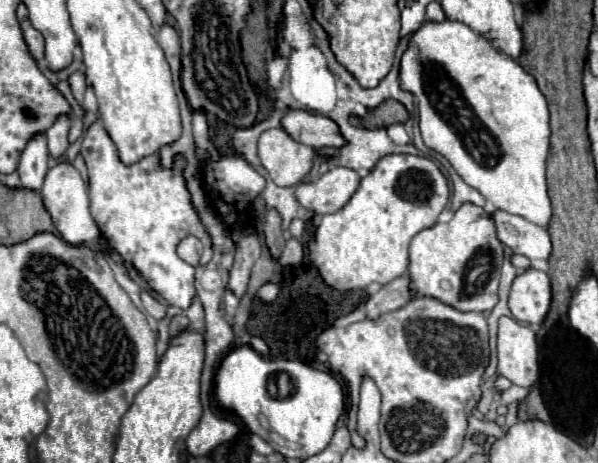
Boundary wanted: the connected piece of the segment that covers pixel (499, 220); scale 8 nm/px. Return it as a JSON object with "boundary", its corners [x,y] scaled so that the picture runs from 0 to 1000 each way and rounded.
{"boundary":[[[843,454],[823,458],[833,514],[860,549],[876,549],[886,562],[916,562],[923,549],[923,523],[913,492],[890,484],[873,467],[849,462]]]}

